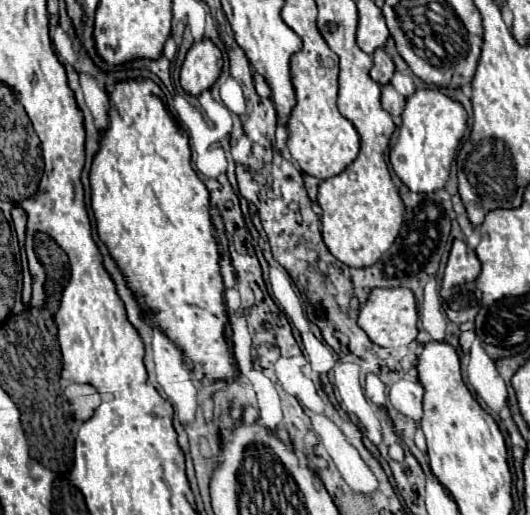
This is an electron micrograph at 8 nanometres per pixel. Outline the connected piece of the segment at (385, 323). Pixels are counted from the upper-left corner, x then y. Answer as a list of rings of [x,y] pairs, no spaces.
[[[396,287],[373,289],[367,303],[359,313],[359,327],[369,335],[369,339],[379,347],[401,347],[409,345],[417,337],[417,301],[411,289]]]

